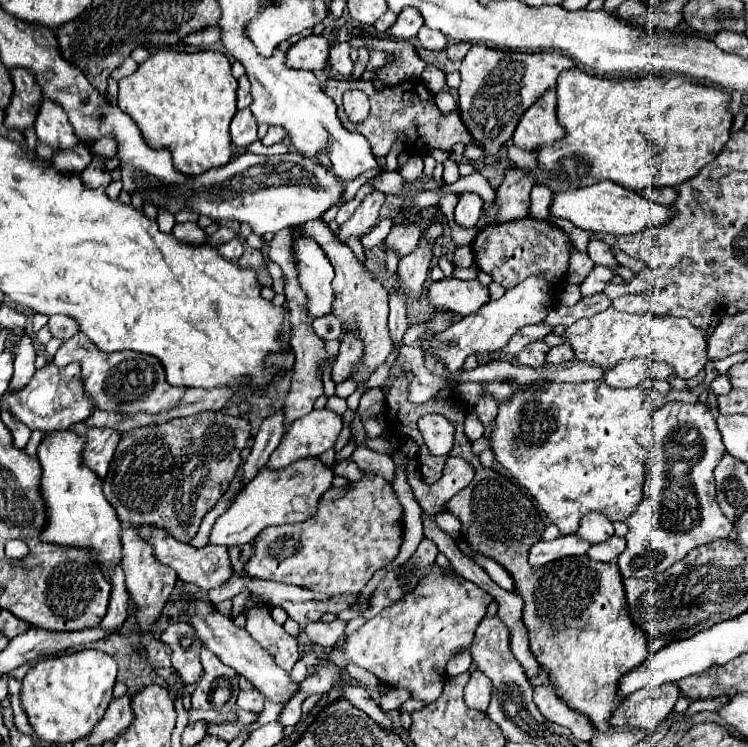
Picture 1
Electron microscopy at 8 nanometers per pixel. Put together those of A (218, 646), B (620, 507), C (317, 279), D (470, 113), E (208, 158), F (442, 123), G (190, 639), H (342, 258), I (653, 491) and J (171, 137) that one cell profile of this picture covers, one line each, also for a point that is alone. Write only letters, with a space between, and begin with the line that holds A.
A
B
C
D
E J
F
G
H
I

